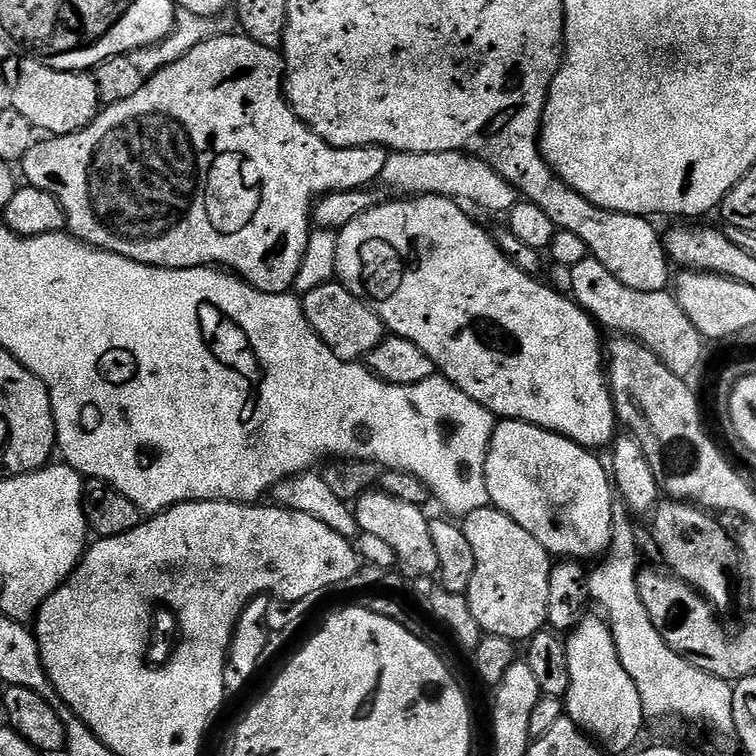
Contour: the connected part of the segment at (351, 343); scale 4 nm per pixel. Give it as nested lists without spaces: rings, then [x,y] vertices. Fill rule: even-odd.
[[[339,282],[314,286],[314,290],[303,293],[302,303],[306,322],[330,346],[330,350],[339,360],[353,362],[363,361],[385,338],[386,329],[382,318],[378,318],[376,311],[369,305],[359,300],[355,294]]]

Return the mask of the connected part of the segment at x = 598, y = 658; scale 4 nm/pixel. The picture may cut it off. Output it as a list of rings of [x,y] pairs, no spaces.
[[[585,615],[566,636],[570,662],[566,716],[578,725],[581,732],[605,749],[624,752],[635,746],[640,731],[646,725],[646,717],[642,710],[642,698],[638,698],[638,686],[634,686],[634,682],[630,682],[630,674],[622,670],[612,632],[607,623],[597,616]]]

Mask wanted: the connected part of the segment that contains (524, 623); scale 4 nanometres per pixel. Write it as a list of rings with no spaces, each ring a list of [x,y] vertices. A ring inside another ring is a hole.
[[[491,506],[474,510],[469,516],[463,517],[462,527],[466,534],[466,542],[470,542],[474,550],[474,578],[470,578],[466,595],[470,602],[470,610],[474,610],[474,618],[478,618],[478,626],[489,636],[510,638],[513,642],[527,642],[548,622],[546,602],[550,602],[553,557],[533,536],[526,534],[526,530],[522,530],[522,526],[514,522],[514,518]]]

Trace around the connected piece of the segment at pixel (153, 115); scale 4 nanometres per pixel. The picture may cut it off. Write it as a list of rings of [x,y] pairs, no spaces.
[[[213,34],[208,39],[201,42],[198,46],[194,46],[194,50],[190,50],[182,58],[178,58],[178,62],[174,62],[170,66],[166,66],[162,70],[158,70],[153,76],[147,77],[142,86],[142,90],[138,90],[138,94],[130,94],[130,98],[122,98],[118,102],[101,107],[99,114],[92,119],[89,124],[82,130],[71,132],[65,136],[49,135],[47,138],[41,139],[34,147],[24,155],[22,167],[24,167],[24,176],[29,185],[38,190],[46,190],[50,194],[54,194],[58,198],[58,202],[62,206],[62,210],[68,219],[66,228],[71,235],[75,236],[84,244],[88,244],[91,248],[100,248],[103,252],[113,252],[122,258],[130,258],[139,264],[149,264],[155,268],[203,268],[205,266],[223,266],[225,269],[231,270],[240,279],[248,281],[252,287],[266,294],[282,294],[288,292],[292,288],[294,278],[298,276],[298,266],[302,264],[302,258],[306,254],[306,246],[308,245],[308,237],[314,231],[312,222],[312,209],[317,200],[322,196],[327,196],[330,192],[345,192],[346,190],[354,190],[355,188],[367,188],[375,185],[382,174],[382,166],[386,166],[386,158],[390,155],[389,149],[382,148],[380,145],[374,146],[358,146],[357,148],[335,148],[330,146],[322,138],[318,138],[318,134],[314,134],[314,130],[310,130],[310,126],[306,126],[306,122],[302,122],[294,114],[294,110],[288,105],[288,98],[284,94],[284,85],[282,81],[286,76],[284,66],[284,57],[275,48],[267,48],[258,42],[254,42],[249,36],[243,34],[235,34],[236,36],[220,36],[221,34]]]

